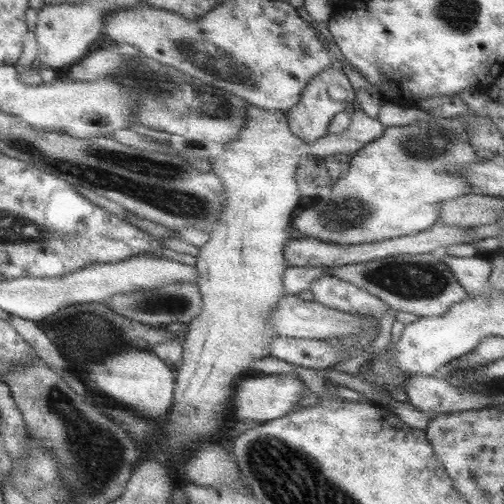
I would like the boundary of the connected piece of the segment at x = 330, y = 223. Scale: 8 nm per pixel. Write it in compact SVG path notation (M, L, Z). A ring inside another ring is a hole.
M439 117L432 122L421 120L385 127L382 136L365 144L349 158L347 174L340 177L332 189L323 196L303 196L300 199L301 207L292 218L295 233L327 243L362 244L410 236L435 225L440 218L441 202L474 193L470 184L456 176L456 169L479 161L476 148L465 132L465 117Z

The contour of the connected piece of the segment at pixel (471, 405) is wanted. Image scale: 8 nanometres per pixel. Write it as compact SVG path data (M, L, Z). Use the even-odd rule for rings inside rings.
M437 374L406 375L402 387L406 390L408 402L422 410L428 420L442 414L496 406L492 396L452 386L446 377Z

